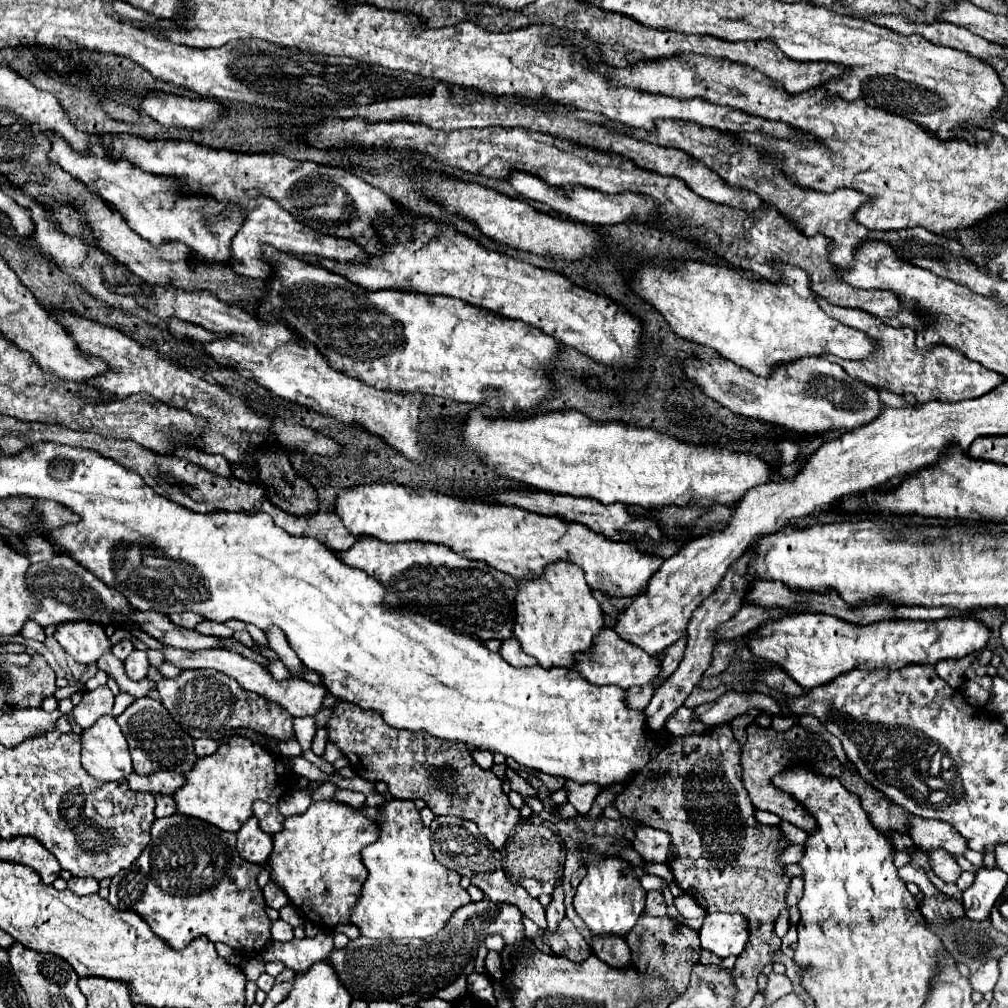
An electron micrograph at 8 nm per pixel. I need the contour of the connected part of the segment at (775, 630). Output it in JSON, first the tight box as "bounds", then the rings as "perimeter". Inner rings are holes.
{"bounds":[749,614,991,690],"perimeter":[[[829,614],[783,616],[781,620],[769,620],[757,632],[759,634],[749,642],[753,654],[777,662],[799,686],[807,690],[829,684],[837,676],[855,668],[899,670],[909,664],[937,664],[939,660],[963,658],[971,652],[979,652],[991,636],[989,628],[973,618],[945,618],[927,622],[883,620],[857,626]]]}

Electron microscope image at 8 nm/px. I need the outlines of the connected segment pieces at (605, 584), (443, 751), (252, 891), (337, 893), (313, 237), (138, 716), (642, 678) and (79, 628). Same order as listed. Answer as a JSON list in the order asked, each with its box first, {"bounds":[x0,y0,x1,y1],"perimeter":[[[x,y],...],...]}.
[{"bounds":[335,482,663,596],"perimeter":[[[371,482],[343,488],[337,494],[335,512],[355,536],[373,536],[383,542],[435,542],[453,552],[489,564],[515,580],[537,578],[545,566],[567,560],[585,570],[587,584],[609,596],[637,596],[645,590],[653,572],[663,560],[641,554],[633,544],[619,544],[589,532],[587,526],[525,512],[517,506],[489,506],[475,500],[461,500],[433,490],[413,490],[397,482]]]},{"bounds":[327,702,521,848],"perimeter":[[[339,702],[335,706],[335,714],[327,728],[329,740],[341,748],[357,776],[369,782],[385,782],[393,798],[421,798],[437,816],[451,814],[475,822],[495,848],[503,848],[511,828],[521,822],[519,810],[509,804],[503,792],[503,782],[491,770],[479,768],[461,742],[439,740],[425,732],[391,728],[379,712],[363,710],[349,702]]]},{"bounds":[107,814,271,956],"perimeter":[[[183,814],[155,820],[151,826],[151,844],[147,844],[145,852],[131,864],[131,868],[125,868],[111,880],[107,900],[117,910],[137,912],[171,948],[181,950],[197,936],[207,936],[211,942],[229,944],[243,956],[261,954],[263,946],[271,940],[271,920],[265,914],[265,898],[255,882],[263,868],[243,860],[235,850],[235,840],[235,832],[223,832],[203,820]]]},{"bounds":[267,800,379,928],"perimeter":[[[333,800],[313,802],[305,814],[285,818],[283,830],[273,836],[273,852],[269,854],[267,866],[271,870],[271,880],[281,886],[289,902],[309,920],[321,926],[333,928],[333,924],[347,924],[353,906],[359,900],[361,886],[367,878],[367,868],[361,860],[361,850],[379,838],[379,828],[367,816],[357,810],[337,804]]]},{"bounds":[231,196,369,280],"perimeter":[[[265,196],[257,198],[257,208],[247,212],[247,220],[233,238],[233,252],[231,252],[231,266],[237,274],[247,276],[247,278],[261,278],[267,280],[271,276],[271,266],[269,262],[263,260],[263,248],[273,246],[281,252],[287,254],[297,254],[297,256],[319,256],[319,258],[329,258],[329,260],[339,260],[339,262],[357,262],[365,264],[369,260],[369,254],[361,250],[357,244],[335,238],[335,236],[325,236],[319,232],[313,232],[309,226],[299,224],[287,210],[283,210],[277,202],[267,200]]]},{"bounds":[117,698,197,774],"perimeter":[[[153,698],[135,700],[117,718],[117,722],[129,742],[133,770],[137,774],[153,774],[157,770],[173,770],[179,774],[187,774],[197,762],[197,756],[193,750],[193,738],[185,730],[181,730],[179,724],[175,724],[171,714],[167,712],[167,708],[163,708],[159,700],[153,700]]]},{"bounds":[575,628,661,690],"perimeter":[[[603,628],[603,632],[599,632],[599,636],[595,636],[595,644],[591,646],[591,652],[583,652],[579,656],[575,656],[575,672],[579,672],[587,682],[603,686],[603,684],[615,684],[623,690],[631,688],[631,686],[643,686],[649,682],[657,680],[661,662],[655,660],[655,656],[649,656],[647,652],[643,652],[641,648],[621,640],[611,628]]]},{"bounds":[55,624,111,664],"perimeter":[[[61,624],[57,626],[55,640],[79,664],[97,664],[103,652],[111,652],[111,640],[99,624]]]}]

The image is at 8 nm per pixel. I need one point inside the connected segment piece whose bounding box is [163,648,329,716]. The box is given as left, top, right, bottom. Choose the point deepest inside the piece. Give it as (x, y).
(300, 698)

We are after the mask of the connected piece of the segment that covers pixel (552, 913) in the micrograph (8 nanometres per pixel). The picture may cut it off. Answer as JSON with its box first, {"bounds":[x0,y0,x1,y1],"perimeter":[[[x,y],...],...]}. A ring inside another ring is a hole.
{"bounds":[547,878,565,930],"perimeter":[[[559,878],[557,888],[555,888],[553,894],[551,894],[551,904],[547,906],[547,922],[549,922],[549,930],[555,930],[557,924],[565,918],[565,906],[563,906],[565,892],[563,892],[561,884],[563,884],[563,878]]]}

